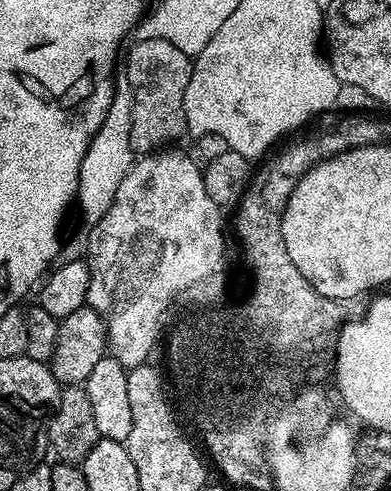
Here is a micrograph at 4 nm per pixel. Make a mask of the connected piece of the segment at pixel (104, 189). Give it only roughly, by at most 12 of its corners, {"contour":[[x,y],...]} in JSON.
{"contour":[[130,82],[80,163],[76,201],[89,219],[112,207],[136,160]]}

